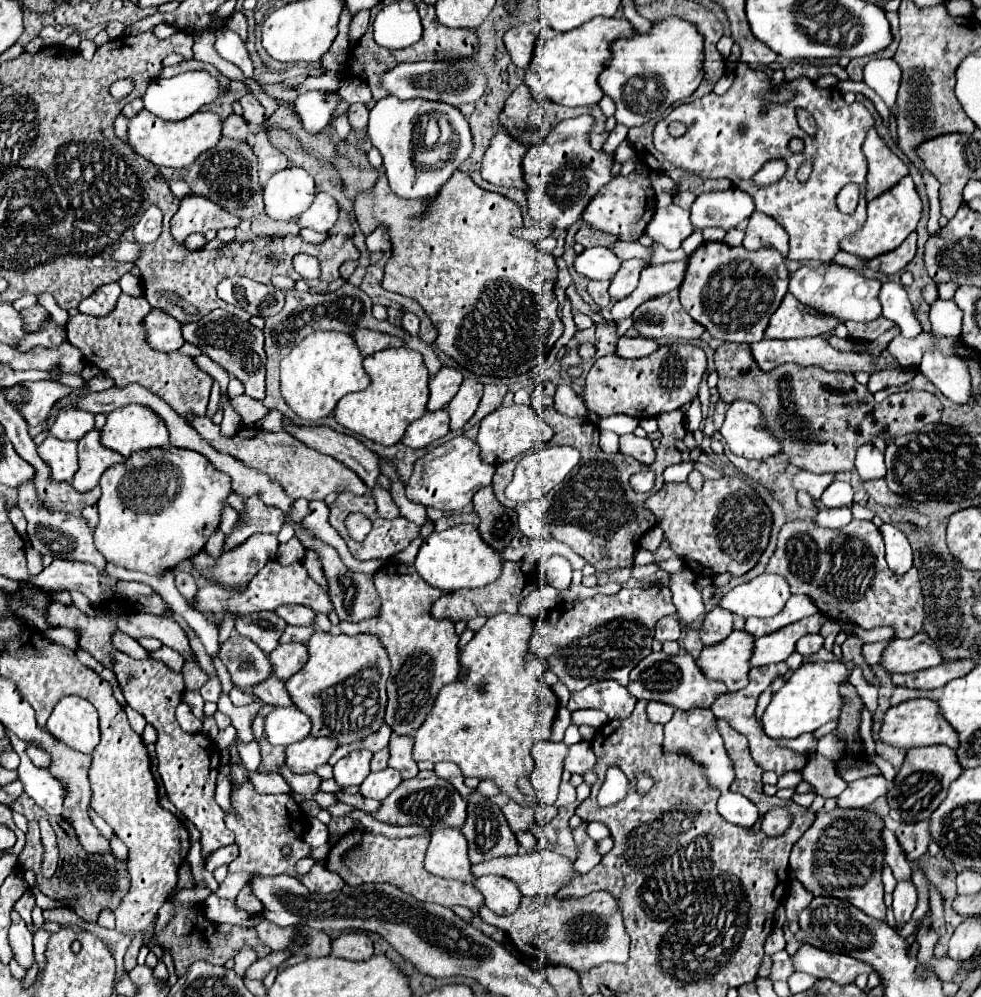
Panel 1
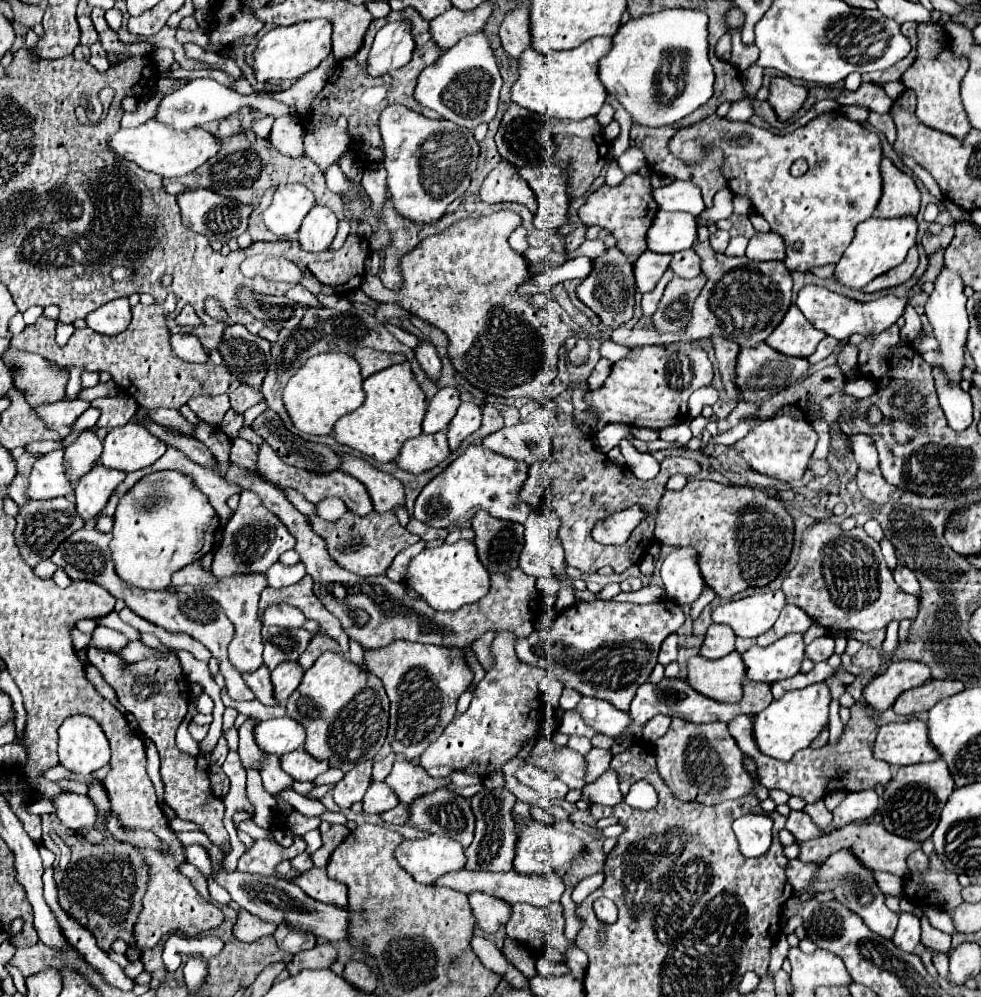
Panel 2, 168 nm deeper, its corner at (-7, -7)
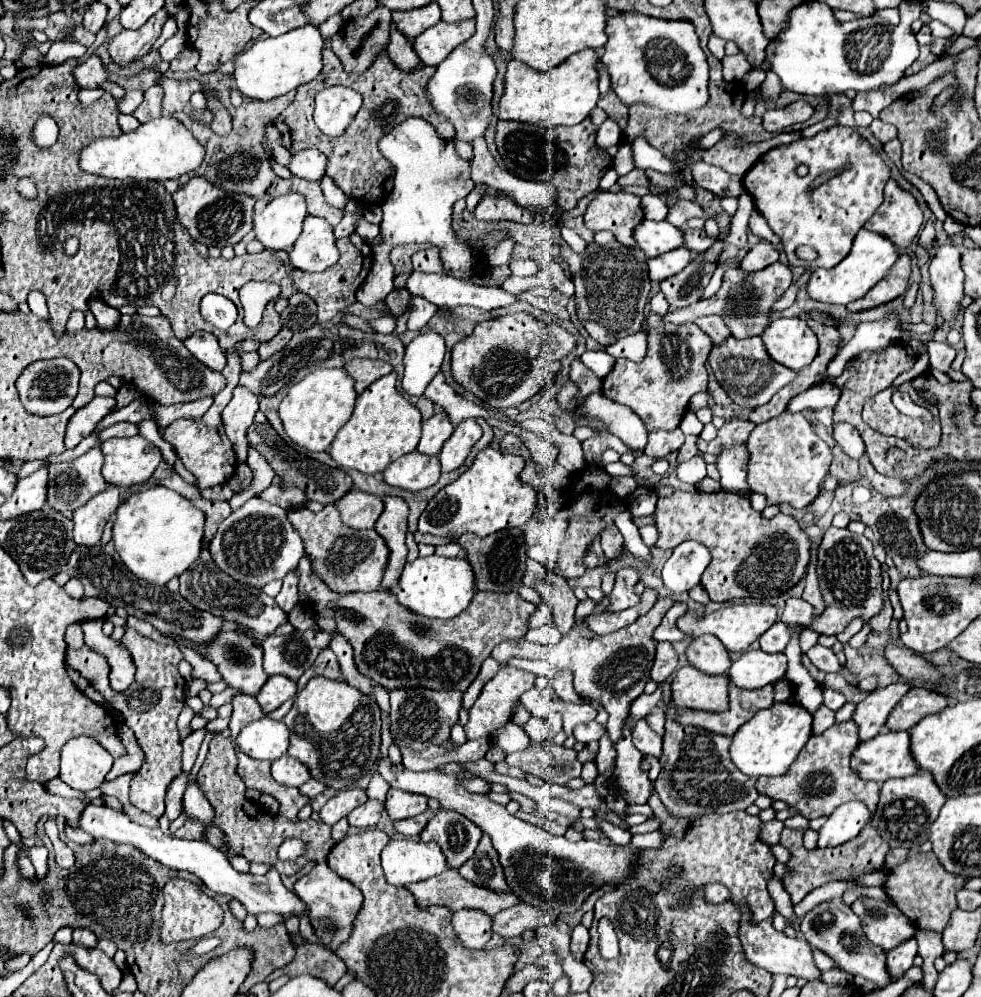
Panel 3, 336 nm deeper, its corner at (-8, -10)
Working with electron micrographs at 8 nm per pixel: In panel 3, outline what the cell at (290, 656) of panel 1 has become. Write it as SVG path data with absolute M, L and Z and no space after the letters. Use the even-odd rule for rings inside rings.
M271 676L265 682L265 686L255 694L255 698L261 704L261 710L269 714L295 694L297 694L297 684L293 680L289 680L287 676Z

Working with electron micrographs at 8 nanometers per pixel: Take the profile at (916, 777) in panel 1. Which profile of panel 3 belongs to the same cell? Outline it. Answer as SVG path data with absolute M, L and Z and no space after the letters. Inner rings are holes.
M919 770L909 778L887 780L881 786L879 796L881 798L877 804L877 812L871 818L871 826L879 832L879 836L883 836L883 840L887 840L891 848L919 848L929 838L931 824L937 820L937 814L945 804L945 794L937 788L933 776L925 770Z

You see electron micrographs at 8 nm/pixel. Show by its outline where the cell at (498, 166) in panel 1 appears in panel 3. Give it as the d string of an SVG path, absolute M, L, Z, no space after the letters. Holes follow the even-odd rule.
M483 198L477 208L475 208L475 218L477 220L487 220L487 222L499 222L499 220L513 220L521 224L531 224L533 216L519 208L517 204L509 202L507 198Z

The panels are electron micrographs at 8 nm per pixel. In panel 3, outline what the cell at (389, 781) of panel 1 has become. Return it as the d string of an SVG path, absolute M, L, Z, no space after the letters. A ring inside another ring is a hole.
M367 800L363 806L349 812L349 816L347 816L349 826L353 826L353 828L371 828L371 826L375 826L381 818L383 806L385 804L379 802L379 800Z

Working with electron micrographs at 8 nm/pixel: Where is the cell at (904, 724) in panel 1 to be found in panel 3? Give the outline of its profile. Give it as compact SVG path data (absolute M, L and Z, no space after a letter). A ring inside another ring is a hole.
M877 734L869 742L859 744L851 756L851 768L863 780L873 780L877 784L883 784L889 778L913 776L917 766L909 752L909 734Z

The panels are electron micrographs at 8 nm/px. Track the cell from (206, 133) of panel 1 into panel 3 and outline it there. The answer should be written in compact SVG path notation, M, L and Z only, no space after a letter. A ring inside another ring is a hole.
M155 118L141 124L131 134L121 134L117 138L99 138L87 144L79 154L79 168L89 174L105 178L133 178L133 180L177 180L179 176L199 168L205 156L205 148L193 138L193 134L175 118Z

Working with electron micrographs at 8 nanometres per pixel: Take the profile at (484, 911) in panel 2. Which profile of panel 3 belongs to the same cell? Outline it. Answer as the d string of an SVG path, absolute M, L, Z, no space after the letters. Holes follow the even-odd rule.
M459 910L451 918L459 944L469 950L481 950L491 938L491 916L479 910Z

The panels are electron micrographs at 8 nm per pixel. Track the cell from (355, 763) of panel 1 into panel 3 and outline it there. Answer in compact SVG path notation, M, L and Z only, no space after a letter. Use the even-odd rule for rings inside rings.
M353 788L353 790L345 790L339 792L337 796L333 796L321 810L319 810L319 818L323 824L333 826L335 822L339 822L341 818L345 818L353 808L361 806L367 802L367 794L361 788Z

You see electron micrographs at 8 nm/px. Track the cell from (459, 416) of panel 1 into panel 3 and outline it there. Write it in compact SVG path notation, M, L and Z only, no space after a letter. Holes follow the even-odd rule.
M471 418L463 420L451 434L451 438L443 444L443 450L439 454L441 472L453 472L461 468L473 448L473 444L481 438L481 426Z

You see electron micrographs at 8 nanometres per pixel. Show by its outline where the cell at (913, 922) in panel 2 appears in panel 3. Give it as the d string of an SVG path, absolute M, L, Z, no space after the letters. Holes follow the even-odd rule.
M907 940L901 946L887 952L887 972L891 980L899 980L907 968L913 966L913 958L917 956L917 940Z

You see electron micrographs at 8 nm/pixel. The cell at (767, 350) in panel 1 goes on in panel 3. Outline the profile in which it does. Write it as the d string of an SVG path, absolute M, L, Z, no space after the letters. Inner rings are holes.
M731 336L727 342L713 346L707 360L711 364L711 370L715 372L717 382L729 394L729 398L737 406L749 408L749 410L767 404L773 398L773 394L777 394L785 384L789 384L795 378L793 370L771 360L759 336L751 336L745 340L737 340L735 336Z

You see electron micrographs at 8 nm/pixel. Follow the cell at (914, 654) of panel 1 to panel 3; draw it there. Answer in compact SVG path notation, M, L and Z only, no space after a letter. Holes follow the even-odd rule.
M891 684L887 688L877 688L875 692L867 694L863 702L857 704L857 710L853 714L853 722L857 724L859 742L871 740L879 734L879 728L885 724L887 716L895 708L895 704L903 698L903 694L909 690L907 684Z

